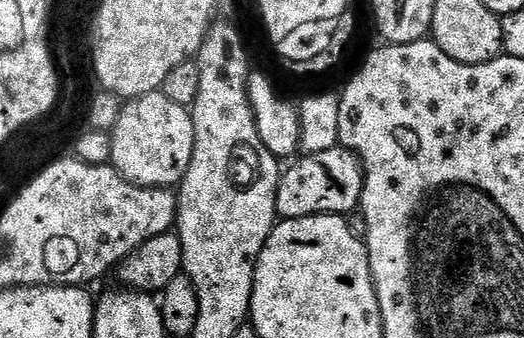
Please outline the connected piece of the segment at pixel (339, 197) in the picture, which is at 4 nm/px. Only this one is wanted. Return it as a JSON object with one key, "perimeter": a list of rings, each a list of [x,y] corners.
{"perimeter":[[[322,148],[316,153],[306,153],[306,158],[298,157],[298,162],[282,173],[277,183],[277,213],[282,219],[312,214],[349,216],[352,210],[354,213],[358,209],[359,199],[365,189],[363,163],[354,151],[336,149]]]}

